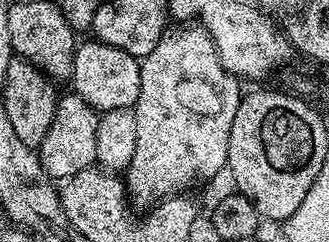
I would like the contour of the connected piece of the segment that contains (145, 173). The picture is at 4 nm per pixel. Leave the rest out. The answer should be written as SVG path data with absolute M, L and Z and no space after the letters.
M178 27L181 27L178 31L170 30L162 35L159 45L155 45L155 49L140 60L139 101L132 108L135 117L135 154L131 157L131 165L123 173L127 195L134 208L149 209L170 195L188 192L188 187L196 179L209 179L216 171L224 172L229 161L227 141L231 141L231 121L235 121L235 109L239 109L241 104L242 84L238 76L225 70L213 39L204 27Z

